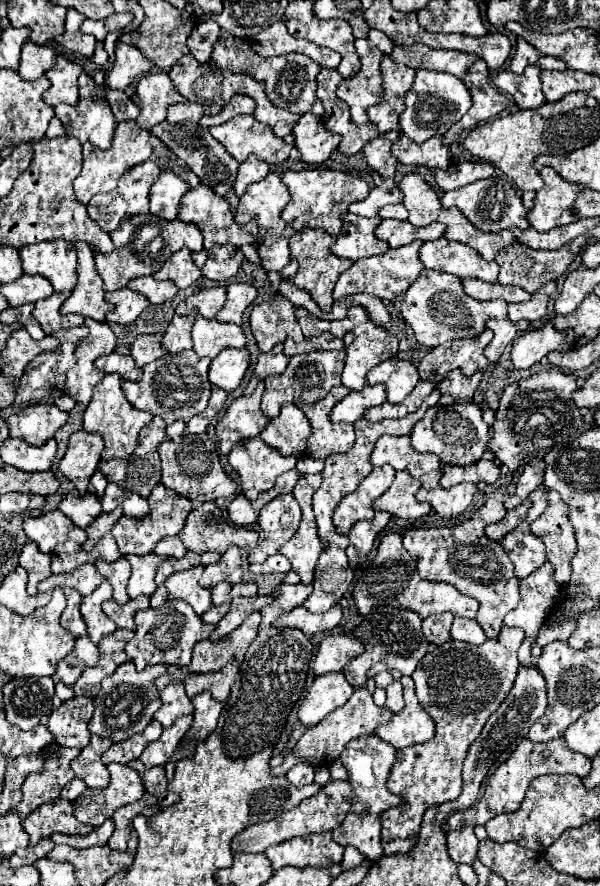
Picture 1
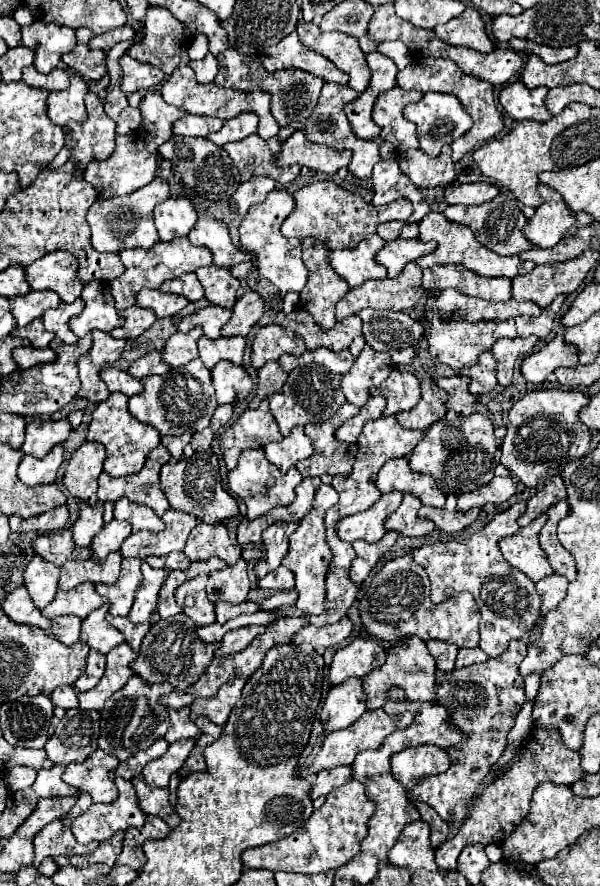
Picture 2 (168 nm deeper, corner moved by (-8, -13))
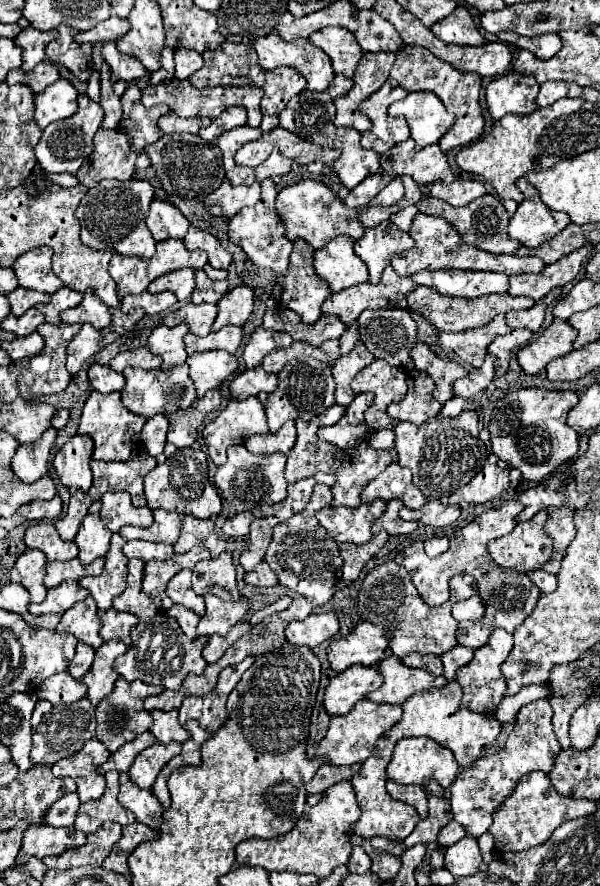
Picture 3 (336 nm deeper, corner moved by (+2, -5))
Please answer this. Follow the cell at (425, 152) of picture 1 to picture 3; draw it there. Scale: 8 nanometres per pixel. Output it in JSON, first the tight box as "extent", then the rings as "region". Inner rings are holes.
{"extent":[382,139,454,187],"region":[[[414,139],[394,145],[382,157],[382,171],[388,175],[410,175],[420,187],[430,185],[432,181],[452,183],[454,171],[450,169],[446,155],[442,153],[440,145],[428,145],[422,151],[414,149]]]}

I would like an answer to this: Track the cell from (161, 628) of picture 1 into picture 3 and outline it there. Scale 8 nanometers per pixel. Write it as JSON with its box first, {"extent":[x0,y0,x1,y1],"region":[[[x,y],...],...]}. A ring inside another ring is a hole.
{"extent":[114,613,208,689],"region":[[[158,613],[150,621],[140,621],[132,629],[132,645],[124,655],[120,655],[114,661],[114,671],[126,679],[126,681],[144,681],[150,685],[160,685],[164,689],[180,689],[182,681],[188,673],[202,673],[206,667],[206,661],[202,657],[202,649],[206,645],[208,637],[196,637],[190,639],[182,633],[180,625],[168,617]]]}

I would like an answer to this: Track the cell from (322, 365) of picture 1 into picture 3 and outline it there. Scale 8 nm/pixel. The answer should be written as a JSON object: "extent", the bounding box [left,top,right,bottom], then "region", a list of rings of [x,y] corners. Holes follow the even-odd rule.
{"extent":[258,357,334,433],"region":[[[310,357],[286,363],[286,369],[278,373],[278,389],[272,393],[258,393],[258,401],[266,409],[270,433],[276,433],[288,419],[304,419],[310,421],[316,415],[324,413],[330,405],[334,405],[334,377],[328,365],[314,361]]]}

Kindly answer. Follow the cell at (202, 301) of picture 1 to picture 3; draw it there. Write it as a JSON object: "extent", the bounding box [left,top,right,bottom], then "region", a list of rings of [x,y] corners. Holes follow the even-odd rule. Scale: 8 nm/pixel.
{"extent":[164,303,216,337],"region":[[[202,303],[202,305],[184,305],[182,309],[168,313],[164,317],[164,323],[168,327],[174,327],[176,323],[186,323],[190,327],[192,335],[204,337],[212,331],[212,323],[216,317],[216,305],[214,303]]]}

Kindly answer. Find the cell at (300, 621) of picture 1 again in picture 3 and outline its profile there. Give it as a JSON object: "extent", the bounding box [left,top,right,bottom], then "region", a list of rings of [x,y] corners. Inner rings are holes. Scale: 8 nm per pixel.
{"extent":[286,613,338,649],"region":[[[322,613],[322,615],[308,615],[302,621],[292,621],[286,627],[286,639],[292,645],[306,645],[314,649],[316,645],[332,639],[338,635],[338,617],[336,613]]]}

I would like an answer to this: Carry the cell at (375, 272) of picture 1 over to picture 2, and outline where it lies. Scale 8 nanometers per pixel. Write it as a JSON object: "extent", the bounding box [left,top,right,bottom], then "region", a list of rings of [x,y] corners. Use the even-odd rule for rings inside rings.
{"extent":[336,263,424,321],"region":[[[408,263],[404,267],[404,271],[398,277],[394,277],[394,279],[384,277],[382,281],[364,281],[366,285],[350,289],[346,293],[346,297],[338,301],[338,305],[336,305],[336,317],[338,317],[338,321],[344,319],[344,317],[348,317],[348,315],[356,315],[360,309],[366,309],[366,307],[372,307],[372,309],[390,309],[390,311],[410,311],[422,299],[422,295],[424,295],[424,287],[422,287],[420,277],[422,277],[420,265]]]}

